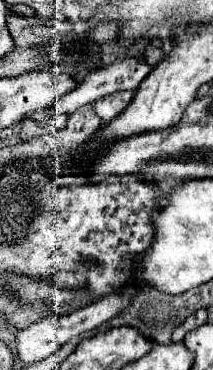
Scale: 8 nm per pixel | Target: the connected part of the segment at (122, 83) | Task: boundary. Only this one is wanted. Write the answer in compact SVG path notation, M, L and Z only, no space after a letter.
M123 59L117 65L107 65L97 71L91 71L89 75L77 81L77 87L69 91L65 99L57 99L57 103L53 103L51 113L71 115L75 109L83 105L91 105L113 91L123 91L123 89L135 91L149 71L151 67L147 63L139 63L135 59Z

